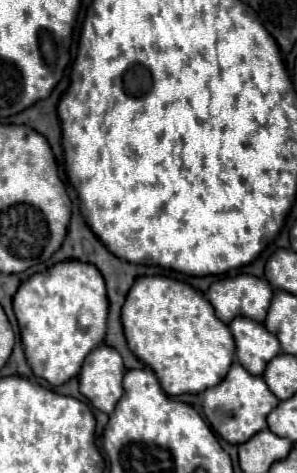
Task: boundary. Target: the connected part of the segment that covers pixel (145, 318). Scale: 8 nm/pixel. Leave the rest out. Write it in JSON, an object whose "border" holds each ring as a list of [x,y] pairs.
{"border":[[[144,276],[134,282],[122,306],[122,324],[128,340],[128,348],[136,354],[140,362],[150,366],[158,376],[162,388],[170,396],[180,394],[200,394],[206,388],[218,386],[234,362],[234,338],[222,320],[216,318],[212,304],[204,298],[200,290],[194,290],[190,284],[166,278],[166,276]]]}

